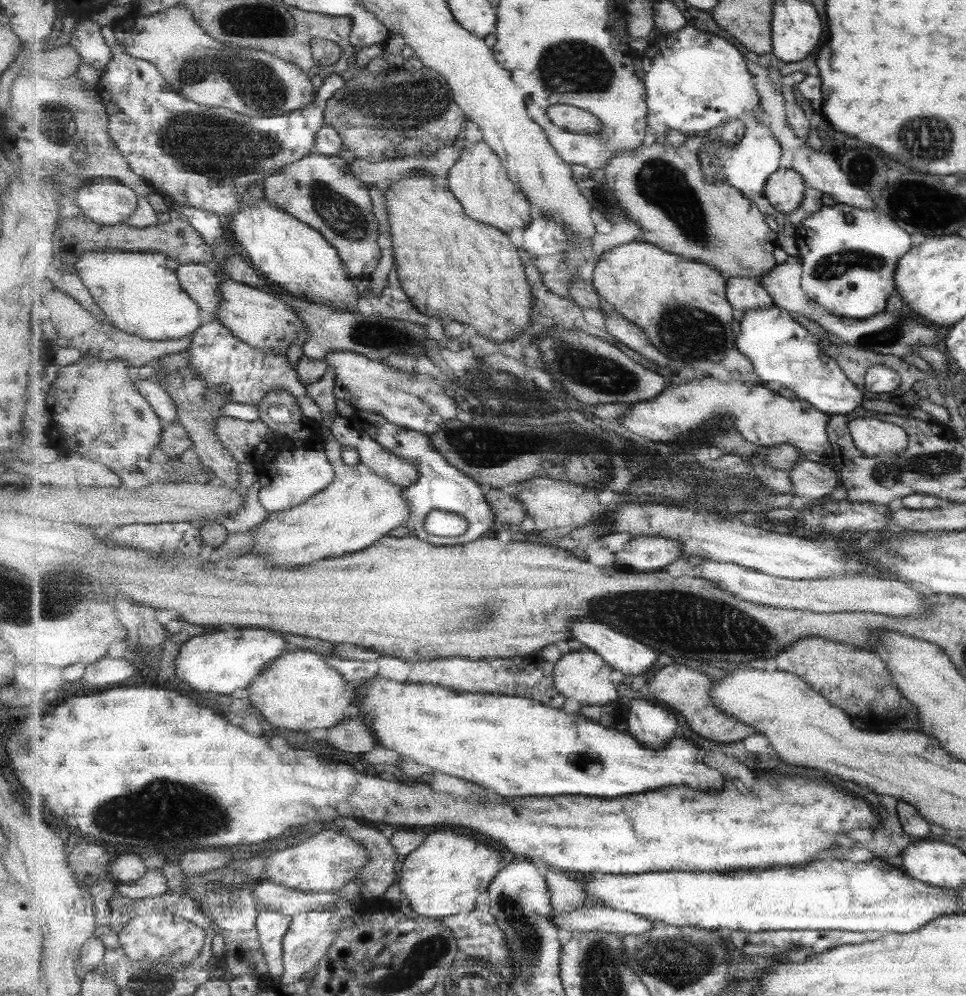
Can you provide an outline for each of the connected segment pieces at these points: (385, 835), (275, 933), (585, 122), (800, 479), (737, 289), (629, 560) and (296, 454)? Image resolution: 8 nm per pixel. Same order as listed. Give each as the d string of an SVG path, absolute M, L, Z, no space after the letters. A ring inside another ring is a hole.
M359 822L354 829L343 828L344 834L352 839L363 843L370 854L370 861L365 869L361 869L358 879L363 879L362 896L365 898L379 898L395 884L395 862L399 860L399 853L393 846L392 839L388 830L378 830L374 827L368 827L364 822Z
M262 910L258 916L256 925L270 970L267 979L279 979L285 972L284 938L291 923L292 917L275 911Z
M573 105L550 106L551 120L575 134L600 136L604 132L602 120L588 110Z
M798 461L790 473L795 488L793 494L811 500L829 496L831 492L835 492L837 486L842 484L835 470L820 462Z
M733 277L727 281L727 296L735 314L743 314L747 310L767 310L775 306L773 297L757 279Z
M643 535L635 538L633 544L629 544L627 548L618 550L614 564L633 572L662 571L677 558L687 556L682 549L681 543L677 541Z
M303 442L299 448L289 445L277 458L273 466L277 466L278 469L271 470L271 482L269 486L263 484L261 490L261 504L268 513L283 512L301 506L335 480L336 470L326 451L313 449L308 442Z

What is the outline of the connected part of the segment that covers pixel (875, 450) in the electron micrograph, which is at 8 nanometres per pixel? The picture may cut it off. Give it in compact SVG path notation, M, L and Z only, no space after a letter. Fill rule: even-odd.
M858 417L849 421L848 431L861 457L871 458L871 456L885 454L885 452L889 452L889 454L899 454L908 447L907 430L893 423L868 417Z

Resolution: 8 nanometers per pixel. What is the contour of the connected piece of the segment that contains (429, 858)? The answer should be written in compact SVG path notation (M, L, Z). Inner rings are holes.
M452 829L438 830L429 834L417 850L406 856L401 869L399 885L402 894L410 901L411 908L417 914L439 921L446 916L455 916L465 911L473 912L475 906L477 906L477 898L483 892L488 892L488 888L495 880L495 877L502 872L501 862L503 862L503 856L493 846L483 844L477 838L473 840L473 836L457 834Z

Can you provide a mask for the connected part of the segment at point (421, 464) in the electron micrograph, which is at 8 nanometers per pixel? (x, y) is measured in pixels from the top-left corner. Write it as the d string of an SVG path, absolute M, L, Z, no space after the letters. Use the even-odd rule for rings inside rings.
M363 411L358 416L365 432L373 440L379 442L387 450L398 454L398 456L402 456L402 460L414 464L419 469L420 477L417 484L404 487L404 497L407 500L409 509L411 509L411 518L409 518L406 527L412 536L435 546L453 546L477 541L486 534L490 534L490 530L493 528L493 524L495 524L495 513L491 511L491 504L487 502L487 488L482 486L474 478L471 478L470 475L459 470L459 468L449 464L445 460L445 456L441 456L437 452L437 449L433 448L431 438L429 438L428 434L425 434L423 431L399 426L394 422L388 421L382 414ZM433 510L439 510L444 513L451 512L463 516L469 524L469 530L463 536L457 538L437 537L427 533L426 520Z

